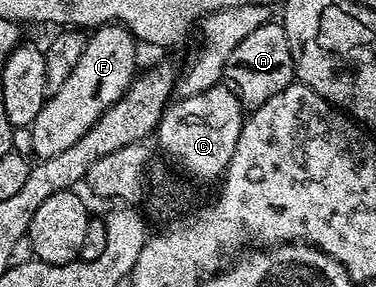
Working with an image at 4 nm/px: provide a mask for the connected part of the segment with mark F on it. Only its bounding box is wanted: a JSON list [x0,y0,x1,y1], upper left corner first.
[28,25,136,160]

